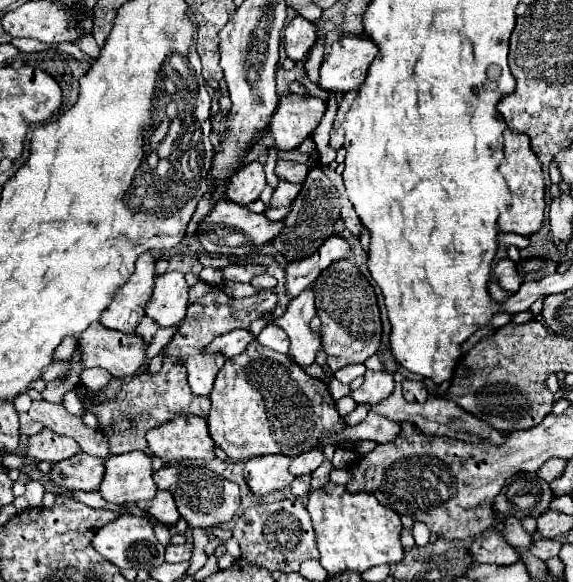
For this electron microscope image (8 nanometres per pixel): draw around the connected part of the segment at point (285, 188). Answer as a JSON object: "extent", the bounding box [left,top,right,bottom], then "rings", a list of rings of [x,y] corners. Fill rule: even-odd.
{"extent":[270,180,300,208],"rings":[[[280,180],[272,198],[270,198],[270,208],[280,208],[280,206],[290,206],[294,202],[294,198],[298,196],[300,186],[298,184],[290,184],[286,180]]]}

